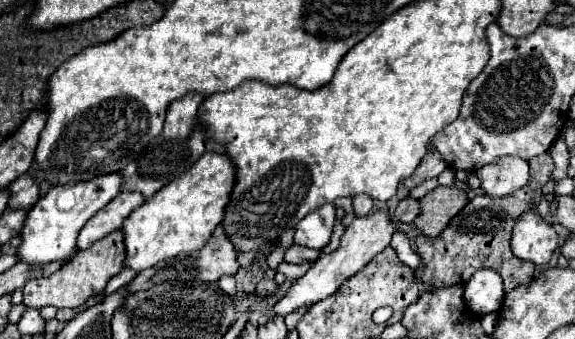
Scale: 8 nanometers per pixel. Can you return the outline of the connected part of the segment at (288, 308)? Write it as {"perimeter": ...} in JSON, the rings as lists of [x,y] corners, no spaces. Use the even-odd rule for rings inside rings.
{"perimeter":[[[375,211],[371,215],[365,215],[365,217],[357,217],[353,219],[353,223],[347,227],[345,235],[341,237],[341,245],[331,251],[331,253],[325,253],[321,255],[313,265],[311,269],[299,277],[285,293],[285,297],[281,297],[275,305],[273,305],[273,311],[275,315],[279,317],[285,317],[289,313],[293,313],[295,309],[299,307],[307,307],[307,305],[315,305],[319,303],[321,299],[327,299],[329,295],[333,295],[341,283],[345,283],[351,275],[355,275],[357,271],[361,271],[361,267],[365,267],[365,263],[369,263],[379,251],[383,251],[389,241],[391,241],[391,235],[395,233],[395,223],[383,213],[383,211]]]}

